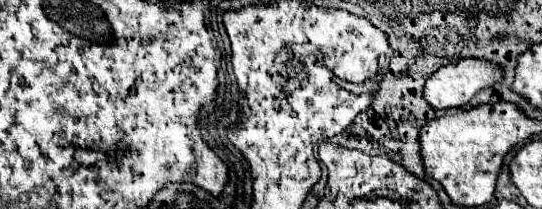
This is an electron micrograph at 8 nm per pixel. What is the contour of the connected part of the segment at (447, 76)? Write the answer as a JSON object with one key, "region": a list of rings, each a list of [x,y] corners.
{"region":[[[461,59],[459,63],[449,63],[441,69],[437,69],[431,77],[427,77],[425,87],[423,87],[423,99],[433,107],[433,109],[451,109],[451,107],[461,107],[465,105],[477,91],[491,87],[503,79],[501,67],[483,61],[483,59]]]}

